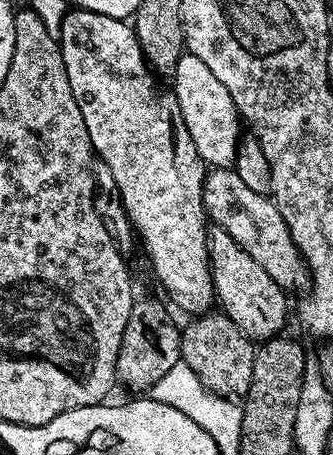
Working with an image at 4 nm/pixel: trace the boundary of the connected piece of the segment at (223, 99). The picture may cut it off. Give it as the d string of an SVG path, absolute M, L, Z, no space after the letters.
M183 53L180 57L180 61L172 73L173 79L172 89L176 93L176 101L180 101L180 113L184 117L184 125L188 125L188 133L192 133L192 141L196 141L196 150L200 152L202 160L211 168L233 168L234 158L238 156L240 142L240 134L238 135L240 116L236 105L232 101L232 93L228 93L228 89L224 89L224 85L220 85L220 81L216 81L212 69L208 69L208 65L204 65L204 61L200 61L200 57L189 53Z

